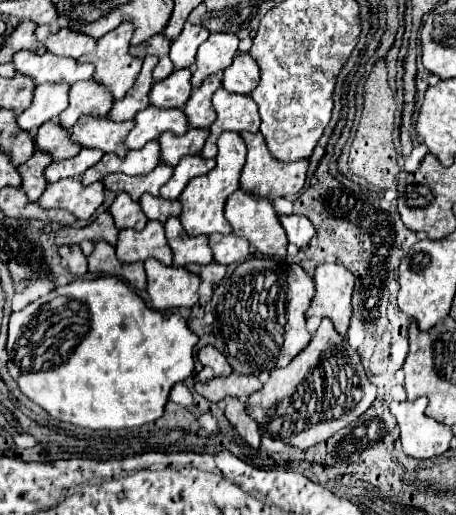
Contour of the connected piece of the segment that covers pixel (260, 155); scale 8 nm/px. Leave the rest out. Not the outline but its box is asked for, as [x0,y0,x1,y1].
[240,131,308,199]

